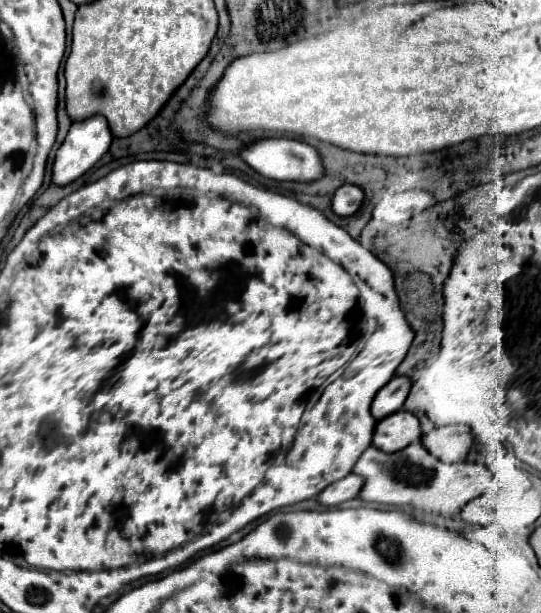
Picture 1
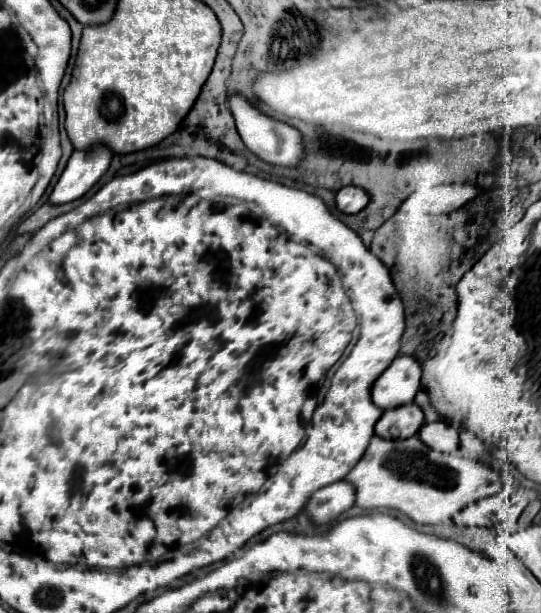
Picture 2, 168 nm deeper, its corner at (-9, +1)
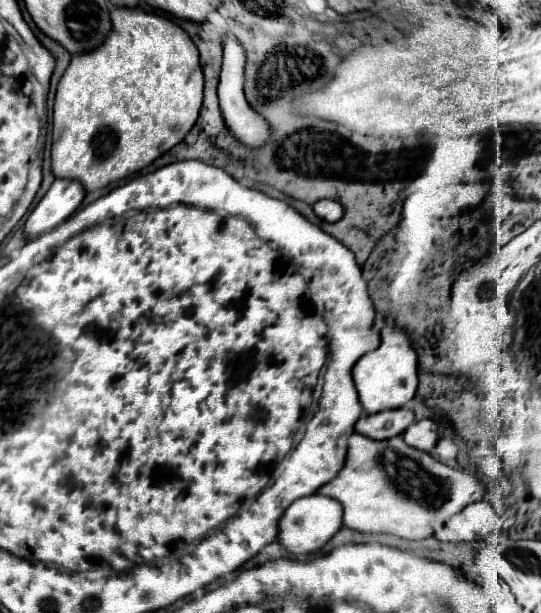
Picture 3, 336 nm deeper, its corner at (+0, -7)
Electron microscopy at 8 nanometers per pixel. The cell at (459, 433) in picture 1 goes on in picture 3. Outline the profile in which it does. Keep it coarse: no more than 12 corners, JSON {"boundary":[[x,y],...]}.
{"boundary":[[431,418],[413,422],[403,440],[429,452],[439,440],[439,424]]}

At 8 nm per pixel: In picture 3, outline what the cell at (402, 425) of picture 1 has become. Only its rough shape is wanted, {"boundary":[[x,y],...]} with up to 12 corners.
{"boundary":[[403,406],[365,414],[355,432],[387,440],[403,434],[413,412]]}

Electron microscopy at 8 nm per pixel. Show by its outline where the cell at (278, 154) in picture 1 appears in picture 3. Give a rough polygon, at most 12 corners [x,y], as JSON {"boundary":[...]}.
{"boundary":[[223,38],[219,82],[225,124],[239,142],[261,148],[269,126],[245,100],[245,50]]}

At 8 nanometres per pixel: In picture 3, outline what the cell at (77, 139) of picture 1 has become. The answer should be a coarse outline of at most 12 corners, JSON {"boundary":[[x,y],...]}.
{"boundary":[[55,180],[29,214],[23,238],[33,240],[65,222],[85,192]]}

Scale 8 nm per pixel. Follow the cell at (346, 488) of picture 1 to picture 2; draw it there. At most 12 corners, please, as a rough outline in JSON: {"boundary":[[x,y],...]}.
{"boundary":[[340,480],[314,492],[306,514],[330,522],[354,504],[356,490]]}

